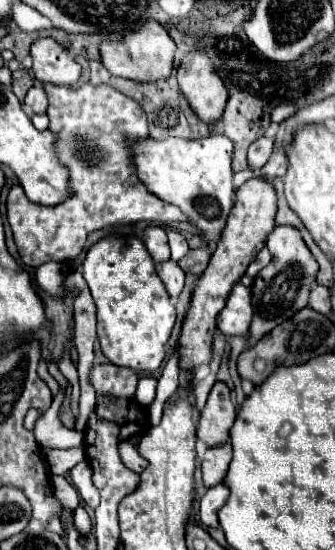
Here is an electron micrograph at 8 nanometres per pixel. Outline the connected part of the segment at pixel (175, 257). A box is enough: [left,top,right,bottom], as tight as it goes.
[168,231,188,263]

